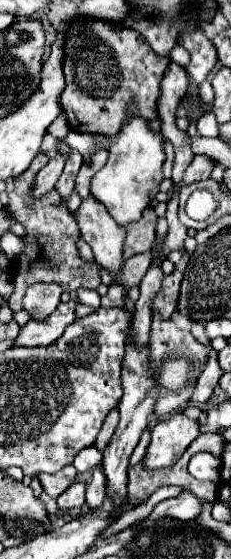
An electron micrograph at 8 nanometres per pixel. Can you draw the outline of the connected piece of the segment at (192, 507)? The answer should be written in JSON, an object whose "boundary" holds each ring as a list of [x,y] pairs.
{"boundary":[[[183,490],[177,498],[163,500],[155,506],[151,512],[151,524],[157,518],[177,518],[177,520],[195,520],[203,510],[203,500],[191,494],[189,490]]]}

